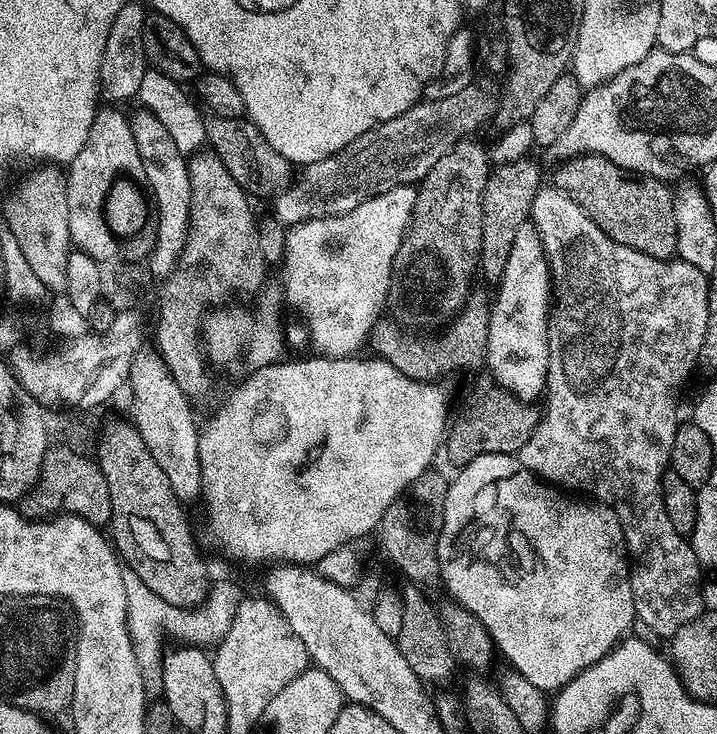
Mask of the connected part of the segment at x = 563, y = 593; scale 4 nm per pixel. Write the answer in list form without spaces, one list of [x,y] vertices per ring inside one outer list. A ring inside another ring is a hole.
[[[482,454],[478,458],[474,458],[468,464],[463,465],[459,469],[460,472],[455,477],[451,477],[448,485],[448,493],[446,494],[446,506],[444,507],[444,517],[442,518],[442,534],[438,538],[438,562],[440,563],[440,580],[442,584],[448,587],[448,592],[453,596],[453,601],[456,601],[461,607],[471,612],[477,620],[480,621],[482,627],[488,632],[491,643],[500,647],[502,655],[508,659],[507,663],[511,667],[515,668],[517,672],[521,672],[526,678],[530,678],[530,682],[534,682],[534,686],[538,686],[545,694],[555,693],[557,690],[564,687],[565,684],[569,684],[576,675],[578,675],[583,668],[588,668],[594,662],[601,660],[606,653],[612,651],[617,644],[620,643],[624,632],[631,624],[634,624],[636,620],[636,607],[634,606],[634,594],[632,593],[632,578],[630,575],[630,557],[628,555],[628,547],[624,544],[624,531],[620,525],[620,519],[618,514],[612,508],[609,508],[607,504],[603,502],[593,502],[588,498],[577,498],[575,495],[569,494],[567,491],[561,490],[559,487],[553,486],[536,476],[526,466],[522,466],[522,462],[515,456],[507,456],[506,454]]]

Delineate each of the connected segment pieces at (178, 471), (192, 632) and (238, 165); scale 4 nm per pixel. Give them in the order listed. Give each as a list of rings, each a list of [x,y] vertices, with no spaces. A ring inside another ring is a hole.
[[[141,350],[132,363],[130,389],[132,388],[131,421],[142,434],[142,442],[154,454],[154,462],[162,466],[174,494],[182,502],[201,499],[204,492],[204,475],[200,465],[200,434],[196,416],[192,413],[193,401],[174,382],[170,370],[155,350]]]
[[[133,579],[126,586],[128,595],[128,629],[132,645],[144,669],[144,678],[149,685],[159,685],[162,680],[162,651],[160,652],[160,628],[172,636],[181,636],[181,641],[192,646],[216,646],[230,630],[231,620],[242,599],[240,588],[232,580],[220,580],[211,585],[203,604],[194,608],[179,608],[166,602],[150,590],[141,580]]]
[[[209,115],[204,122],[204,138],[207,147],[216,153],[216,157],[226,166],[228,172],[249,193],[270,192],[277,194],[288,187],[294,179],[294,166],[260,132],[260,127],[251,119],[235,116]]]

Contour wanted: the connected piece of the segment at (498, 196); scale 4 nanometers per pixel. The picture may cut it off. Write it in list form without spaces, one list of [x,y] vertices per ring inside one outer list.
[[[525,156],[514,162],[497,165],[489,173],[486,186],[483,187],[482,242],[478,266],[487,281],[499,281],[505,270],[506,259],[510,256],[510,249],[518,227],[527,223],[531,215],[533,199],[537,190],[542,186],[540,170],[530,159],[531,157]]]

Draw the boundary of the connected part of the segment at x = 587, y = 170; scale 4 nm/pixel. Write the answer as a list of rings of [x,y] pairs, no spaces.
[[[591,154],[573,156],[557,168],[560,169],[556,172],[555,187],[561,188],[570,198],[574,198],[574,202],[582,205],[588,217],[611,240],[659,260],[676,256],[674,196],[671,191],[668,193],[664,180],[628,172],[605,156]]]

